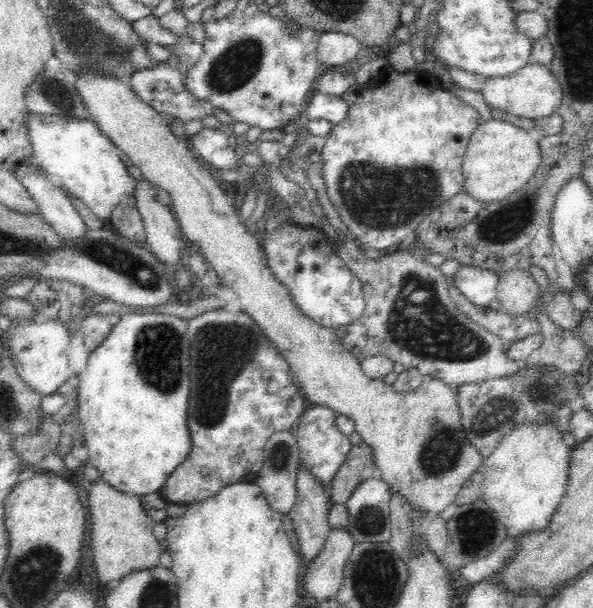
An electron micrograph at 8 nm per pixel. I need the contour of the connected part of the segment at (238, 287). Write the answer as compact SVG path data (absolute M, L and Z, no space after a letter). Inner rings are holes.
M90 67L74 73L74 87L102 134L117 146L124 157L132 160L143 172L144 179L163 188L170 195L170 207L184 239L189 241L200 255L206 256L207 264L218 274L220 285L232 289L243 312L254 319L270 342L288 361L307 404L326 406L354 421L354 430L364 443L372 447L374 466L382 477L380 480L389 487L392 496L400 494L405 499L412 513L432 518L454 505L464 484L474 472L481 470L484 464L483 456L467 439L462 426L456 391L436 377L423 376L422 384L416 390L397 393L384 381L368 377L362 370L361 361L343 346L343 339L337 338L332 329L314 322L296 307L288 288L266 267L263 252L258 245L259 236L254 238L254 232L248 231L244 224L240 223L238 210L234 209L230 196L222 191L212 172L202 167L189 141L179 140L172 135L167 117L146 104L130 85L120 78L98 73Z

